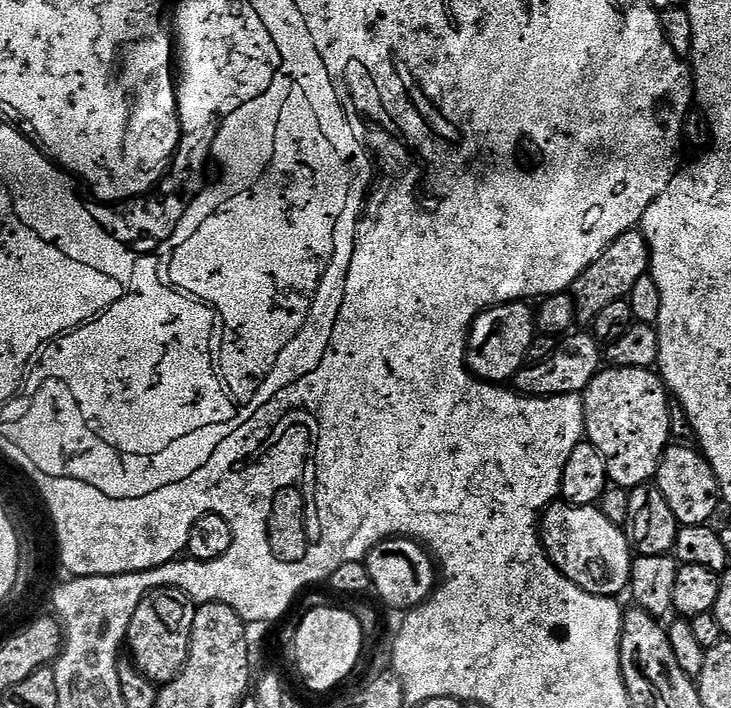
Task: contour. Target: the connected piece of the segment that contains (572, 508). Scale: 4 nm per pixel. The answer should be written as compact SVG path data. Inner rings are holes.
M564 502L547 509L542 517L542 539L552 565L563 576L570 578L574 586L595 596L613 598L619 597L619 592L629 591L634 544L629 533L621 525L610 522L610 518L606 518L599 507L587 508Z

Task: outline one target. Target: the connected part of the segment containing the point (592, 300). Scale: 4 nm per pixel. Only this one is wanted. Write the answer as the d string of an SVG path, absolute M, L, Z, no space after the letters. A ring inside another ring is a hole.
M633 230L622 234L605 250L600 259L596 260L586 269L574 285L574 299L581 321L595 321L596 315L610 302L627 300L628 296L638 286L643 276L649 275L652 267L652 250L648 247L648 240L643 231Z

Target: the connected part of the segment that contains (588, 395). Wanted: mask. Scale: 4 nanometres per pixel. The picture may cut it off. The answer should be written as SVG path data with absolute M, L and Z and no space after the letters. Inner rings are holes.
M608 366L596 375L594 382L590 382L588 389L582 393L582 399L586 440L602 454L608 467L609 481L615 487L625 490L655 481L656 472L659 471L664 455L670 447L670 441L673 439L672 404L663 379L655 371L646 368Z

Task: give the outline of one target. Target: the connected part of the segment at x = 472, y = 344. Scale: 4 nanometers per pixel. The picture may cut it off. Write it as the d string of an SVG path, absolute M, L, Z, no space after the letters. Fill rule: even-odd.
M524 302L501 304L477 316L466 353L466 364L472 369L473 376L489 382L508 382L525 367L538 335L537 313L528 308L531 307Z

